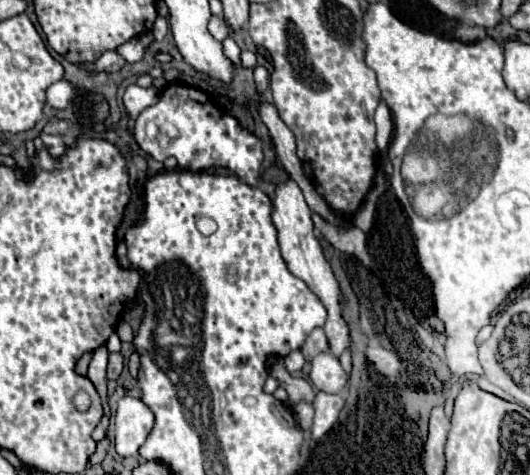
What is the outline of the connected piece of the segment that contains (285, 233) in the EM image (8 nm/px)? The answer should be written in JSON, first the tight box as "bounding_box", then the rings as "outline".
{"bounding_box":[274,183,350,357],"outline":[[[284,183],[276,189],[276,197],[274,197],[274,225],[278,229],[278,241],[280,241],[280,249],[282,249],[282,257],[288,263],[288,269],[300,277],[310,289],[312,293],[322,301],[322,305],[328,311],[328,321],[324,323],[324,331],[326,331],[326,339],[328,339],[328,347],[330,353],[334,357],[340,357],[342,351],[346,351],[350,347],[350,327],[346,323],[346,319],[342,317],[342,309],[344,309],[344,295],[342,289],[330,269],[330,263],[324,259],[322,247],[314,235],[314,225],[310,219],[310,209],[302,197],[302,191],[296,183]]]}

